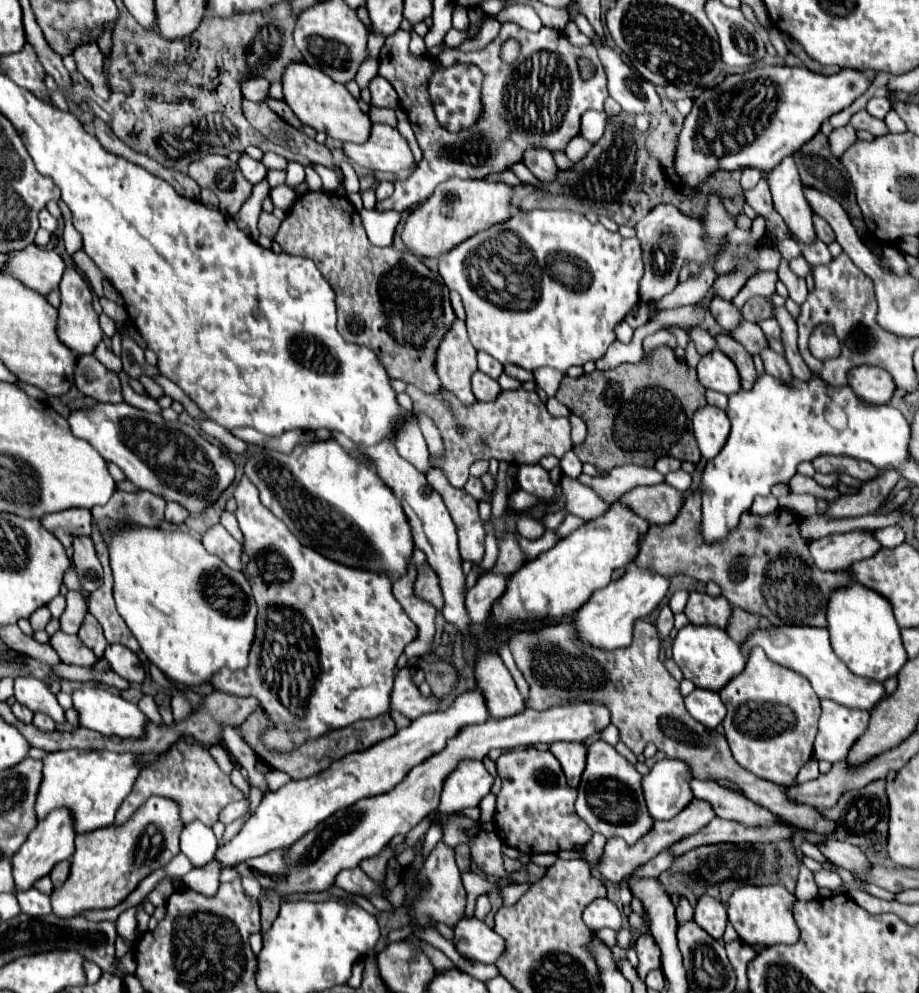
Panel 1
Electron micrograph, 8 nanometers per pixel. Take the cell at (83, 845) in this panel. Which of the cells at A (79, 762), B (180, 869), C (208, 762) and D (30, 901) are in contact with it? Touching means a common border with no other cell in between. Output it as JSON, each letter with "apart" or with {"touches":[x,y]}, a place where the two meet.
{"A":{"touches":[94,829]},"B":{"touches":[171,858]},"C":{"touches":[164,798]},"D":{"touches":[50,904]}}

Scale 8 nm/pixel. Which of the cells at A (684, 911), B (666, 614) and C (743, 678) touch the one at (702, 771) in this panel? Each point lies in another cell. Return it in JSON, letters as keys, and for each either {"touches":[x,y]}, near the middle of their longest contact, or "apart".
{"A":"apart","B":{"touches":[657,632]},"C":{"touches":[750,771]}}

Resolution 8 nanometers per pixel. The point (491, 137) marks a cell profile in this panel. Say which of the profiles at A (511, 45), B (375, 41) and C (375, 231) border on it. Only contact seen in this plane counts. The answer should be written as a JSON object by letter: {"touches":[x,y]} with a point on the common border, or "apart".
{"A":{"touches":[516,57]},"B":{"touches":[382,47]},"C":{"touches":[387,210]}}

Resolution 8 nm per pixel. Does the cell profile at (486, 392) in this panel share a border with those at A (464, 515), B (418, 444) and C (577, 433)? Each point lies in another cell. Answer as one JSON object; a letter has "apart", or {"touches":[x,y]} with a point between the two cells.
{"A":"apart","B":"apart","C":"apart"}

